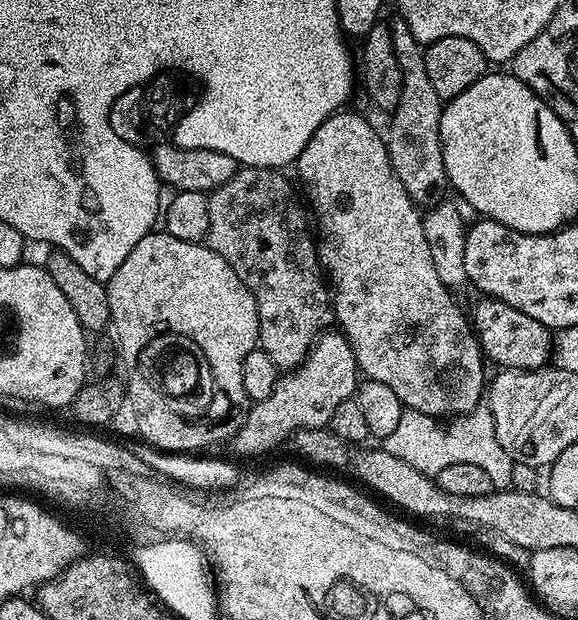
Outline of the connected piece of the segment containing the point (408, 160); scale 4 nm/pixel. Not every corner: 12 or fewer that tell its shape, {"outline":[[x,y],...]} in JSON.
{"outline":[[401,16],[389,22],[401,100],[387,155],[412,202],[447,182],[439,121],[444,99],[424,47]]}

